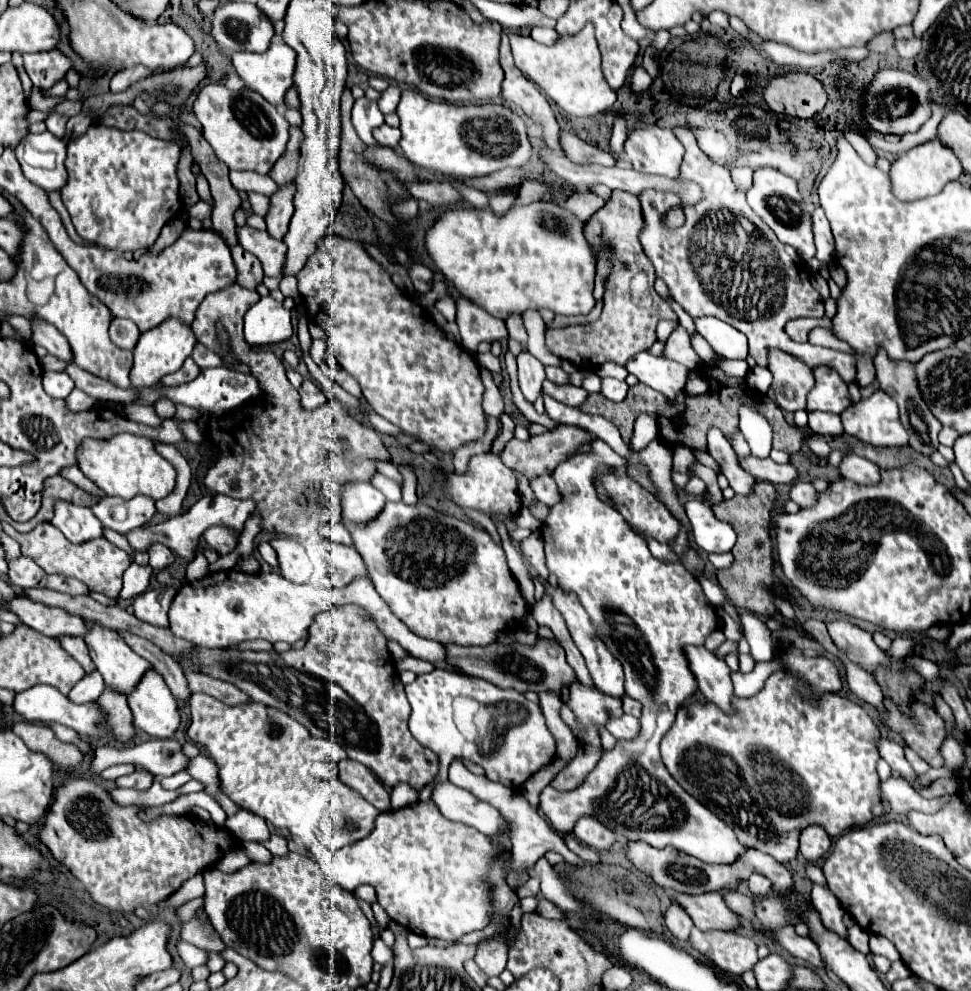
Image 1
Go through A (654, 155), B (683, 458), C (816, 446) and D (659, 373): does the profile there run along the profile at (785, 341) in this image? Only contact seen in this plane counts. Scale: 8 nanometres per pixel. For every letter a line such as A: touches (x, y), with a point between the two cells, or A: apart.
A: touches (683, 147)
B: apart
C: apart
D: apart

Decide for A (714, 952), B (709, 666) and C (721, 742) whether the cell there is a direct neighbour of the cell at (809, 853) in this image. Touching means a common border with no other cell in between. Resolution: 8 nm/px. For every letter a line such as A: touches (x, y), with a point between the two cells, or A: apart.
A: apart
B: apart
C: touches (812, 825)

